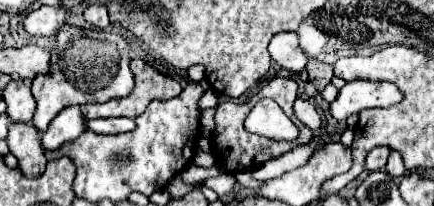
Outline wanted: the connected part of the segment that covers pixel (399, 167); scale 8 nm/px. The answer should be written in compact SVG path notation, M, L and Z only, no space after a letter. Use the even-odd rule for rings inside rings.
M392 150L392 152L390 152L390 156L388 156L386 172L388 172L390 176L394 176L394 178L398 178L398 176L404 176L404 174L406 174L406 168L404 168L404 162L402 162L402 156L400 156L396 150Z

